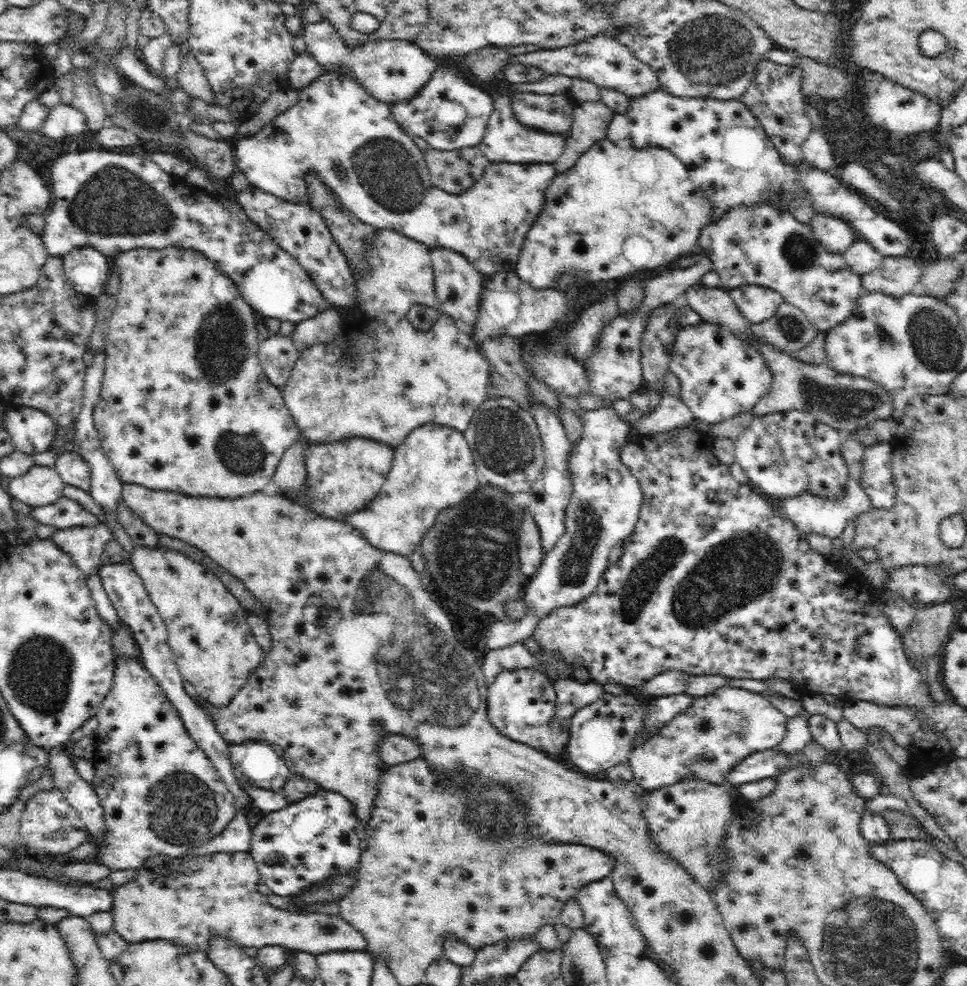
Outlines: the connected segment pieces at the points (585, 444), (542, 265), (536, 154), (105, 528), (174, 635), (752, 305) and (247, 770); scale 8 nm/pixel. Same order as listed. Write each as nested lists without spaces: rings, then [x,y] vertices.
[[[612,405],[584,411],[580,417],[583,420],[583,432],[580,440],[572,443],[573,450],[567,465],[568,471],[572,473],[572,496],[570,496],[566,516],[564,516],[564,534],[558,539],[556,546],[545,554],[536,574],[526,581],[522,593],[522,600],[528,605],[526,614],[514,621],[505,619],[494,622],[490,626],[490,630],[486,632],[485,649],[488,651],[500,650],[500,648],[512,646],[516,642],[523,642],[524,638],[533,636],[541,618],[548,616],[560,607],[578,604],[592,595],[599,585],[604,571],[610,566],[608,563],[610,550],[623,539],[628,538],[634,532],[636,522],[638,522],[643,492],[638,479],[620,459],[622,447],[628,442],[626,437],[633,433],[630,423],[622,420]]]
[[[606,137],[602,140],[598,140],[592,144],[592,146],[583,152],[576,161],[576,164],[566,170],[557,174],[554,180],[548,186],[546,200],[538,218],[536,218],[532,228],[528,230],[526,238],[520,250],[520,256],[518,256],[518,262],[516,262],[515,273],[522,279],[537,289],[552,288],[556,278],[562,276],[564,272],[569,274],[575,274],[584,280],[590,280],[592,284],[599,285],[602,281],[606,280],[618,280],[624,278],[624,276],[632,276],[636,272],[644,272],[644,270],[654,270],[660,268],[660,266],[669,266],[674,260],[679,260],[683,255],[698,253],[698,240],[701,230],[708,224],[713,222],[715,212],[713,212],[712,203],[705,197],[705,194],[696,188],[694,182],[689,178],[690,170],[687,166],[684,166],[671,150],[666,148],[660,148],[659,146],[648,146],[648,148],[618,148],[612,141],[609,141]]]
[[[499,95],[492,100],[494,101],[494,110],[490,115],[486,132],[478,144],[479,149],[486,155],[490,163],[532,165],[556,162],[556,159],[562,154],[568,135],[546,133],[540,129],[529,128],[521,124],[512,113],[512,105],[510,105],[510,97],[508,96]]]
[[[102,520],[92,526],[71,526],[56,530],[51,539],[72,558],[78,570],[87,577],[99,572],[104,547],[115,536],[109,523]]]
[[[135,546],[129,560],[141,576],[151,602],[156,605],[165,622],[167,644],[172,649],[183,680],[193,684],[197,695],[209,704],[218,708],[226,706],[245,685],[248,676],[255,671],[265,655],[248,624],[248,611],[212,570],[185,553],[162,551],[159,546]]]
[[[742,285],[729,291],[744,318],[758,328],[779,309],[784,302],[780,293],[765,286]]]
[[[266,741],[230,742],[228,758],[232,761],[232,771],[246,792],[251,786],[282,792],[284,782],[292,774],[284,758]]]

